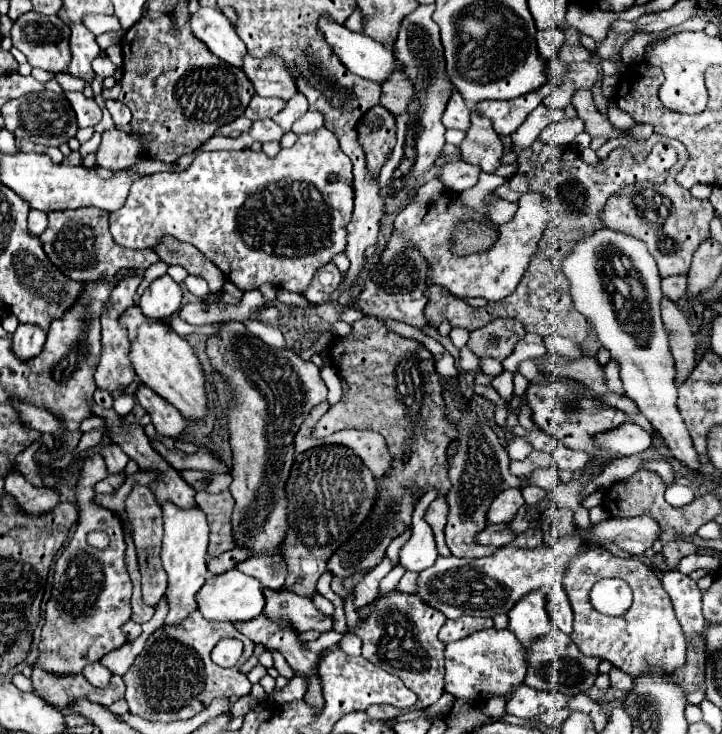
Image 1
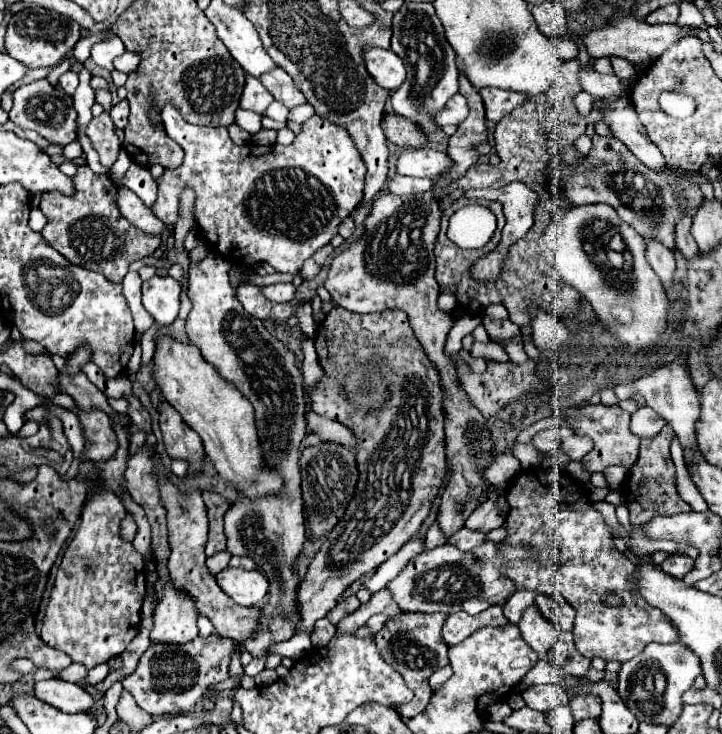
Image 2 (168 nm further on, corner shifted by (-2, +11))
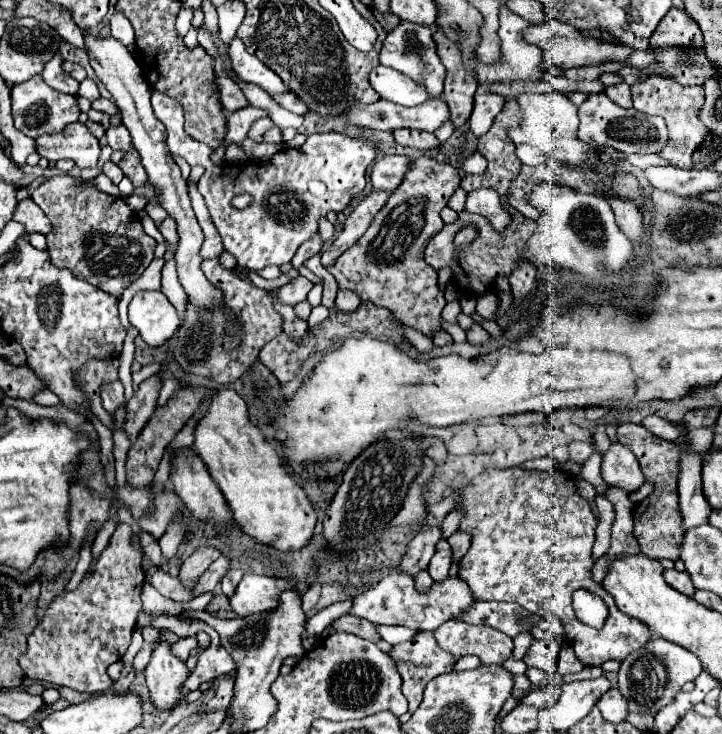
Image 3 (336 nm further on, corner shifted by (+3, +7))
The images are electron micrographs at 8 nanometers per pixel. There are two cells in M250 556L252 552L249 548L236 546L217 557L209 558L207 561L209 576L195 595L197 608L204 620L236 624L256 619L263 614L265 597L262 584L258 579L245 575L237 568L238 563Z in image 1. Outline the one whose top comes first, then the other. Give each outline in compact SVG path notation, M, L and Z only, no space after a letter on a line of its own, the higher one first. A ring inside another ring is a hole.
M236 546L217 557L209 558L207 566L209 569L209 576L216 576L218 574L229 571L229 569L237 568L238 563L252 556L251 550L245 546Z
M238 568L229 569L216 576L208 576L204 585L196 593L195 601L204 620L232 624L256 619L263 614L265 606L263 586L260 581L251 575L245 575Z

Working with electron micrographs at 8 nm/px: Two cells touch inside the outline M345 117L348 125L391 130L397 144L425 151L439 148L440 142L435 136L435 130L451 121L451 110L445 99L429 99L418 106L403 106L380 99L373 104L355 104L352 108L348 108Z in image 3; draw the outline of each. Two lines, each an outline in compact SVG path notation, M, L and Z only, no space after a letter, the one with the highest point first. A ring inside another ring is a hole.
M380 99L373 104L355 104L345 113L348 125L374 128L377 130L397 130L401 128L435 133L447 121L451 121L451 110L445 99L429 99L418 106L403 106L389 100Z
M401 128L393 131L394 140L397 144L417 148L421 150L433 150L439 148L440 142L435 133L424 132L422 130Z

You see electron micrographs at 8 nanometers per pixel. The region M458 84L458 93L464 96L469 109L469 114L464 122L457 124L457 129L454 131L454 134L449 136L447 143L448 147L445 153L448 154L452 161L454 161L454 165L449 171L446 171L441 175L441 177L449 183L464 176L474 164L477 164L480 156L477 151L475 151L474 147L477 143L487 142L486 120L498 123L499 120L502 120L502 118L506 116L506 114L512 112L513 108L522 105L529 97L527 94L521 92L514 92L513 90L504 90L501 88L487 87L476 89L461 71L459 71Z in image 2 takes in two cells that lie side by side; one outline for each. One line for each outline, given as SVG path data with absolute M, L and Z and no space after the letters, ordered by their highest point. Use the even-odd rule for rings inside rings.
M461 71L458 84L458 93L464 96L469 114L464 122L457 124L454 134L449 136L445 153L454 161L454 165L441 175L449 183L464 176L474 164L477 164L480 156L474 147L477 143L487 142L485 107L479 89L476 89Z
M494 87L481 88L479 94L484 102L486 120L495 123L512 112L513 108L522 105L529 97L521 92Z

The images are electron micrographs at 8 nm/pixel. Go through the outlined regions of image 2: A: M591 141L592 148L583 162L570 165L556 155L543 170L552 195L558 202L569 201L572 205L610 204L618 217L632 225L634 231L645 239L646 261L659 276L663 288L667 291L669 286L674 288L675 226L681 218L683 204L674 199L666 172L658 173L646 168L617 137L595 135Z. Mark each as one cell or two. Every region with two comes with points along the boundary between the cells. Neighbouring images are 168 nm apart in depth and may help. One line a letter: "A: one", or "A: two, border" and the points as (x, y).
A: two, border (645, 239), (659, 239), (672, 251)

